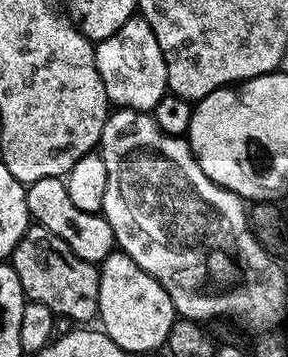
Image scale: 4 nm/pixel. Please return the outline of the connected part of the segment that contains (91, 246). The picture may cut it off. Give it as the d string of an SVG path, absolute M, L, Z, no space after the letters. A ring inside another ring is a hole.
M41 178L37 182L26 185L26 189L27 209L32 221L38 227L49 230L49 234L57 234L57 238L61 238L61 242L65 242L65 246L69 246L69 250L77 254L77 258L85 258L85 262L98 266L106 256L116 251L116 225L110 224L100 213L80 210L79 207L73 206L67 185L62 179Z

